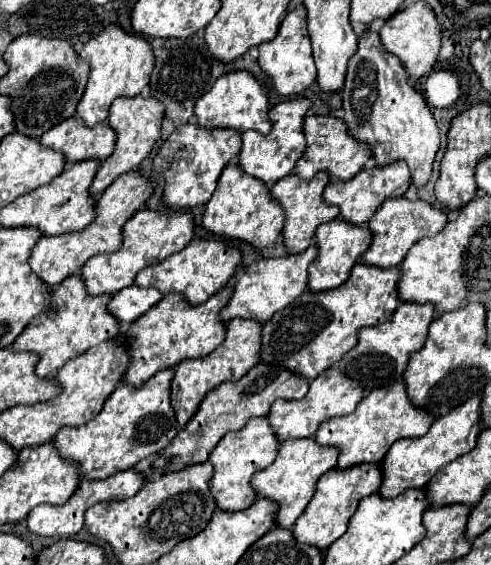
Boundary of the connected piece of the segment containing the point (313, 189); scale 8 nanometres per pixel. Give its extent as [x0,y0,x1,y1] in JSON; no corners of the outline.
[271,173,339,253]

